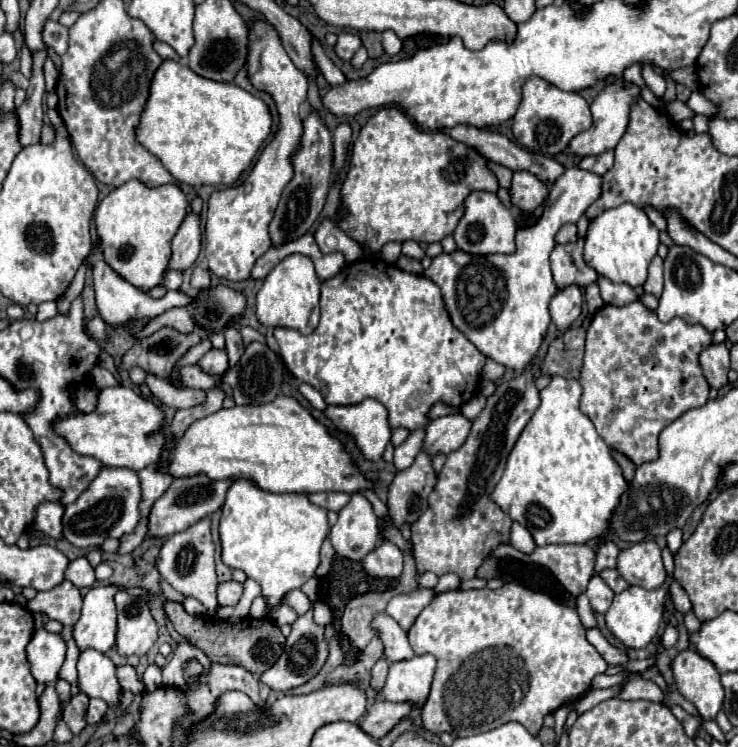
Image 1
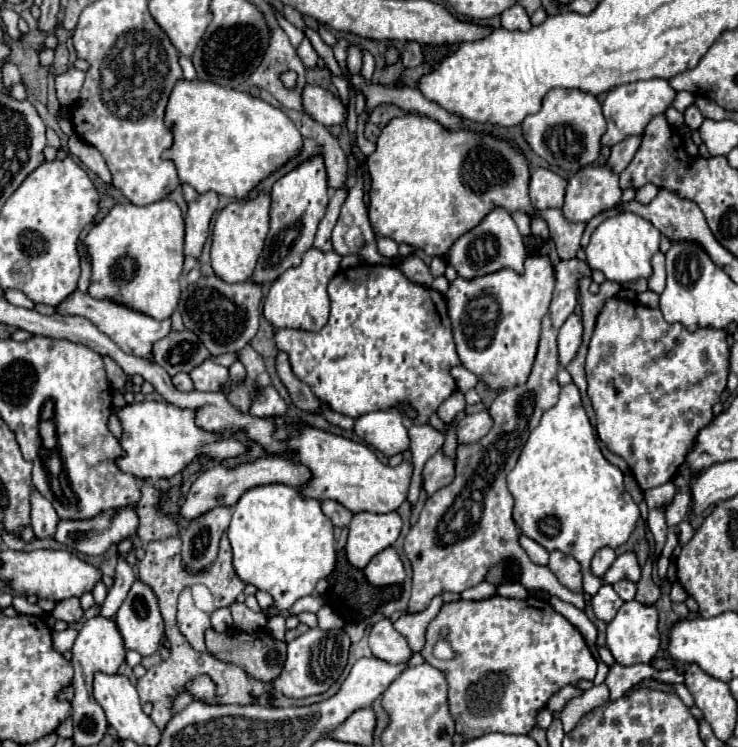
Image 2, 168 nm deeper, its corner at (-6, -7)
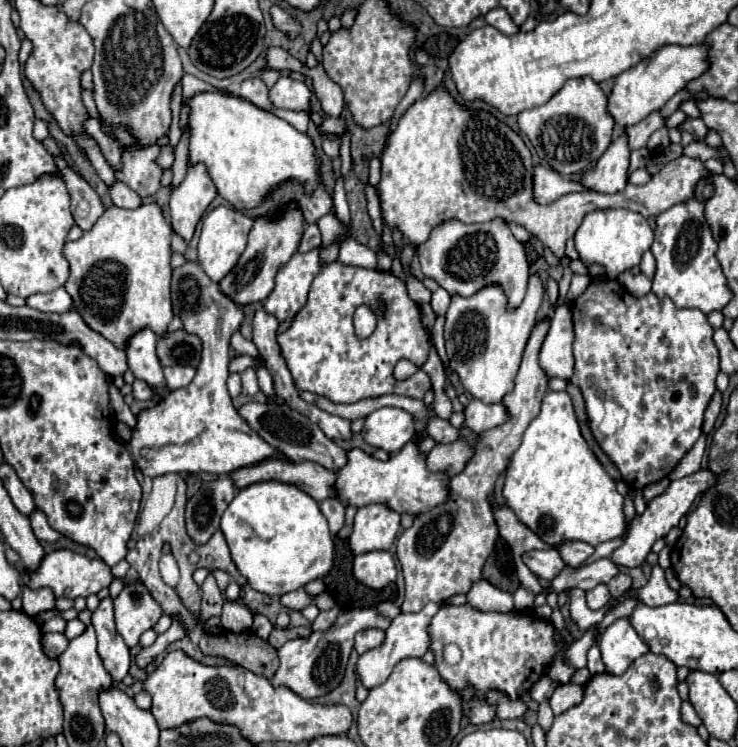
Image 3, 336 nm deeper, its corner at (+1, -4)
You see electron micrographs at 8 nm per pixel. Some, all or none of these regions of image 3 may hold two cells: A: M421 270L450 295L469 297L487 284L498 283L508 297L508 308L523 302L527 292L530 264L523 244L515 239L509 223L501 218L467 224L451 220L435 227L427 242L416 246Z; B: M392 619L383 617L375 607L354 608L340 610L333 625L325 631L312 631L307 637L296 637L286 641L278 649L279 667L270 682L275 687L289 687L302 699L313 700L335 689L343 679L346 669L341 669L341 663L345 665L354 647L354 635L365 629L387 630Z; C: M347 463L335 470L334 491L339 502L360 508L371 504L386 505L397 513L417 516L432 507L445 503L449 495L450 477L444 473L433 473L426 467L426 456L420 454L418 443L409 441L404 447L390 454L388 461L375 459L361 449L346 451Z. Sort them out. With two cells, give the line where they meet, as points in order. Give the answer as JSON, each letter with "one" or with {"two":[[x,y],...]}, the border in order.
{"A":"one","B":"one","C":"one"}

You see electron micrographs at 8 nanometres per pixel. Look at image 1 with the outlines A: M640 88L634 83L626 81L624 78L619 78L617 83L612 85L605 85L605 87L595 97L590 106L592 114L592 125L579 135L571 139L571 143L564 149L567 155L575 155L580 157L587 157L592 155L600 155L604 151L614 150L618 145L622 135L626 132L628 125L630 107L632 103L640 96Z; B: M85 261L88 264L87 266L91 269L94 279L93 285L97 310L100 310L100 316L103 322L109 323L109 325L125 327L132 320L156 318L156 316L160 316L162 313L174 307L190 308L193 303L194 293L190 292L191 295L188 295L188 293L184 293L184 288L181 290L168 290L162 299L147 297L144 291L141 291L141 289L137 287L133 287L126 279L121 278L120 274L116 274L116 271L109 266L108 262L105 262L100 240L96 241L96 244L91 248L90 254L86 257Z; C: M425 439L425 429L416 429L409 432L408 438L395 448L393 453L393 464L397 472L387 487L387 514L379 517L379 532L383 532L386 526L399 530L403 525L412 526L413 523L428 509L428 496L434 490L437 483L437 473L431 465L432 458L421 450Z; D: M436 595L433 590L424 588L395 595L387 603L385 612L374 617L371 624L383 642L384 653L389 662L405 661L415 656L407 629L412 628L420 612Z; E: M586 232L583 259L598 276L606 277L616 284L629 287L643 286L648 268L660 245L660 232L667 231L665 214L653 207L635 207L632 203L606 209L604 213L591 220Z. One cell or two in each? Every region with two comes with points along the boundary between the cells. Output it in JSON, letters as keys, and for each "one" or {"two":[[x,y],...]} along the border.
{"A":"one","B":"one","C":{"two":[[420,449],[409,466],[397,471]]},"D":{"two":[[385,611],[396,620],[406,629]]},"E":{"two":[[643,208],[649,220],[660,231]]}}

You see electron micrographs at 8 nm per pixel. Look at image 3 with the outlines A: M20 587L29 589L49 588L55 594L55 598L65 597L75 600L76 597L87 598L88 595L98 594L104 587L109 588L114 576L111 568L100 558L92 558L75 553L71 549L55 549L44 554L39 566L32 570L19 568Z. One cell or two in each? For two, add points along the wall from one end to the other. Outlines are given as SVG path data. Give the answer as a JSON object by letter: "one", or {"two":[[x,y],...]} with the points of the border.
{"A":"one"}

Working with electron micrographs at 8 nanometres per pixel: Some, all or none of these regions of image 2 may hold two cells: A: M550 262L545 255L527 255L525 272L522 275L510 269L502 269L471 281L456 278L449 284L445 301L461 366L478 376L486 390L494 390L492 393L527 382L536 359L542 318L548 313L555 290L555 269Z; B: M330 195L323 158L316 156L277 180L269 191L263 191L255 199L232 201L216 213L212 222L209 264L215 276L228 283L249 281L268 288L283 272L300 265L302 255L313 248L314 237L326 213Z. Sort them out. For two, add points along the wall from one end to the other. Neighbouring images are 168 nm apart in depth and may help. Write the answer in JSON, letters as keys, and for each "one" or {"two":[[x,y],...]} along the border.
{"A":"one","B":{"two":[[269,190],[268,232],[248,280]]}}

